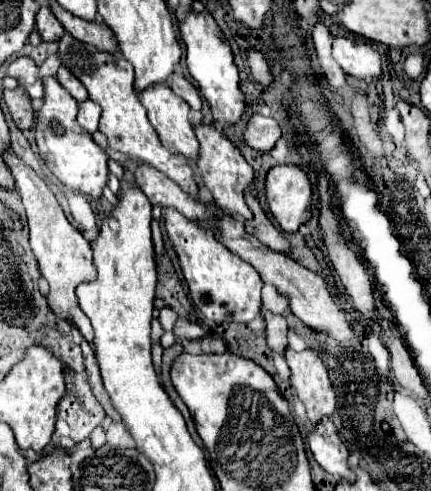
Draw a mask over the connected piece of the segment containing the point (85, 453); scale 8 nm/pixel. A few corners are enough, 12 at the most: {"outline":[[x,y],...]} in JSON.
{"outline":[[86,438],[68,449],[74,466],[94,454],[90,439]]}

